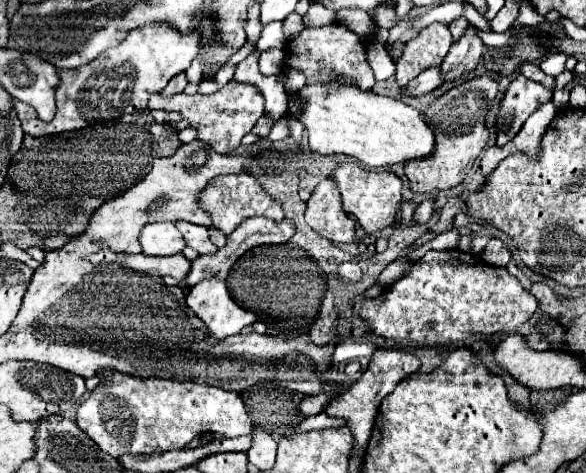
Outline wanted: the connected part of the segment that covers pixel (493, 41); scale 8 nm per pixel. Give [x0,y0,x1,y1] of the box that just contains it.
[478,30,512,49]

